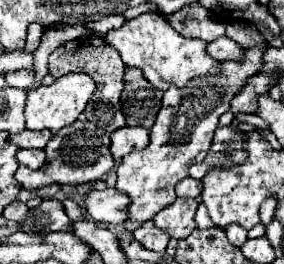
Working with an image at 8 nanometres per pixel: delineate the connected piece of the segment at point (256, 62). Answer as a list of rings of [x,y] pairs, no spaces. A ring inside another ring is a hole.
[[[263,46],[249,48],[243,64],[223,62],[221,74],[209,74],[191,80],[185,88],[171,86],[161,100],[161,110],[151,128],[151,144],[143,152],[127,154],[117,168],[117,184],[115,188],[105,190],[89,190],[85,194],[85,214],[103,226],[119,226],[125,220],[143,224],[151,220],[159,210],[175,202],[175,186],[183,178],[189,176],[189,168],[209,152],[213,134],[217,130],[217,120],[223,112],[229,110],[229,100],[233,98],[239,84],[245,78],[261,70],[263,62]]]

